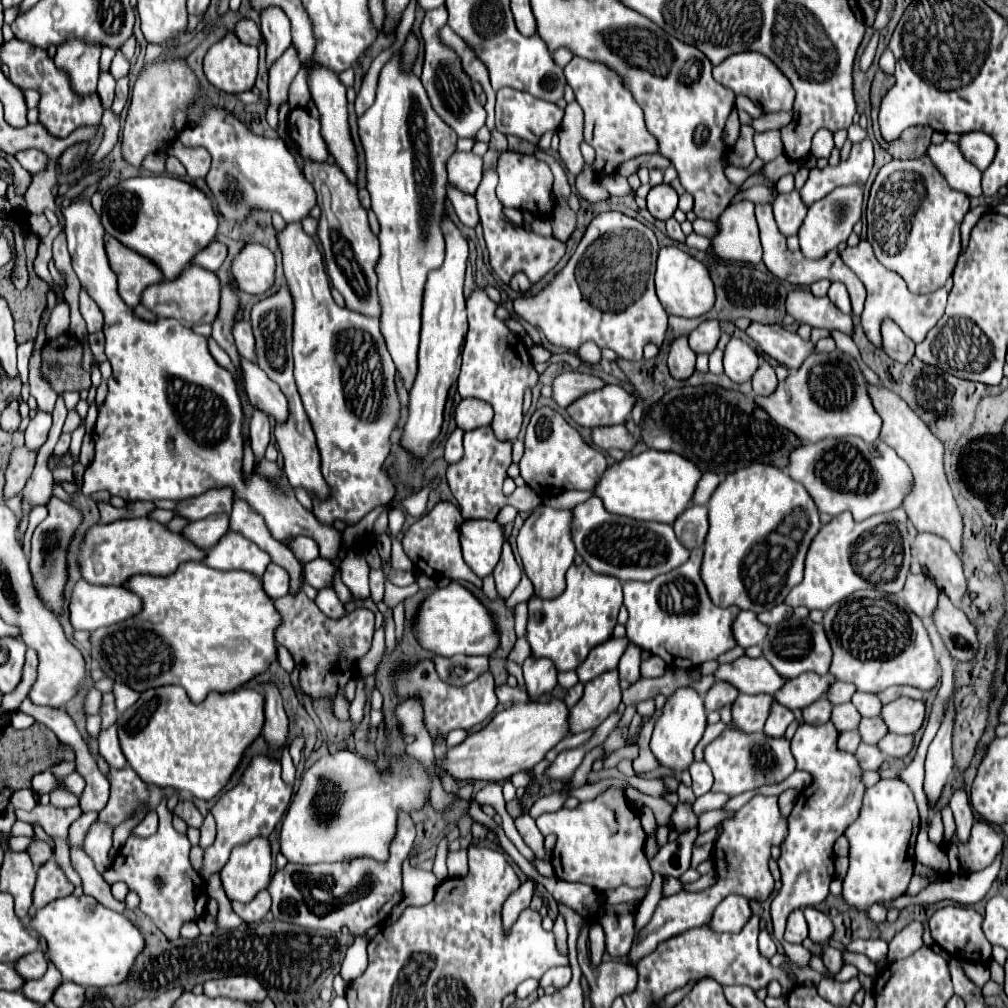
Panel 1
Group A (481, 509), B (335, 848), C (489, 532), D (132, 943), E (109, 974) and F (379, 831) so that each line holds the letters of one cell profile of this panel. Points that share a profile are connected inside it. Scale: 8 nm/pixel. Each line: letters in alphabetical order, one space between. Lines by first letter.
A
B F
C
D E

